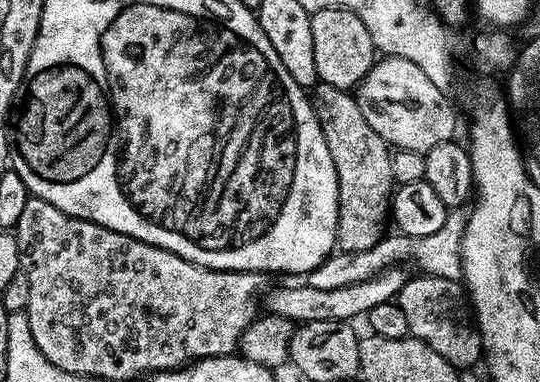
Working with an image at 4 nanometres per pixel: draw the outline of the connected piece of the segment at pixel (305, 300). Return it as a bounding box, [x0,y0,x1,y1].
[266,265,410,325]

